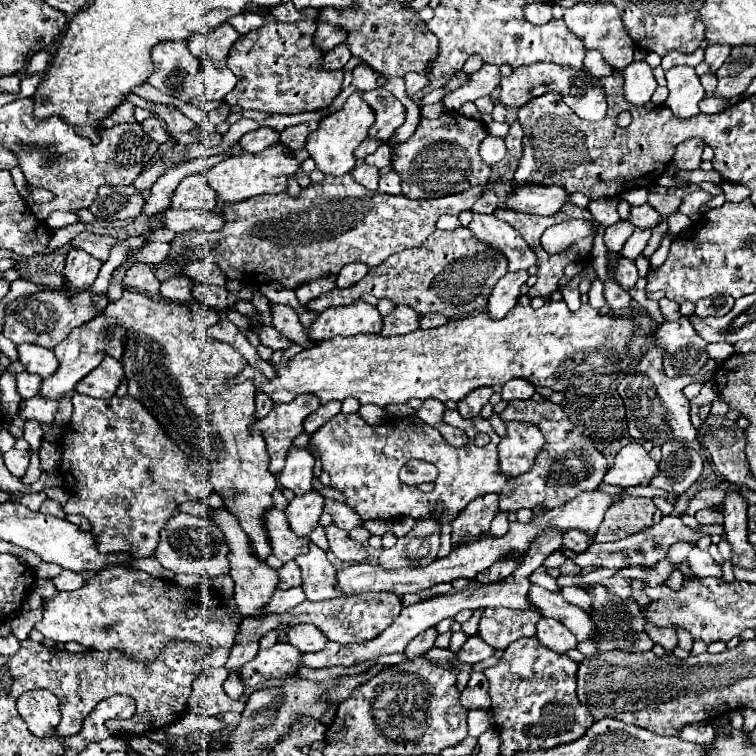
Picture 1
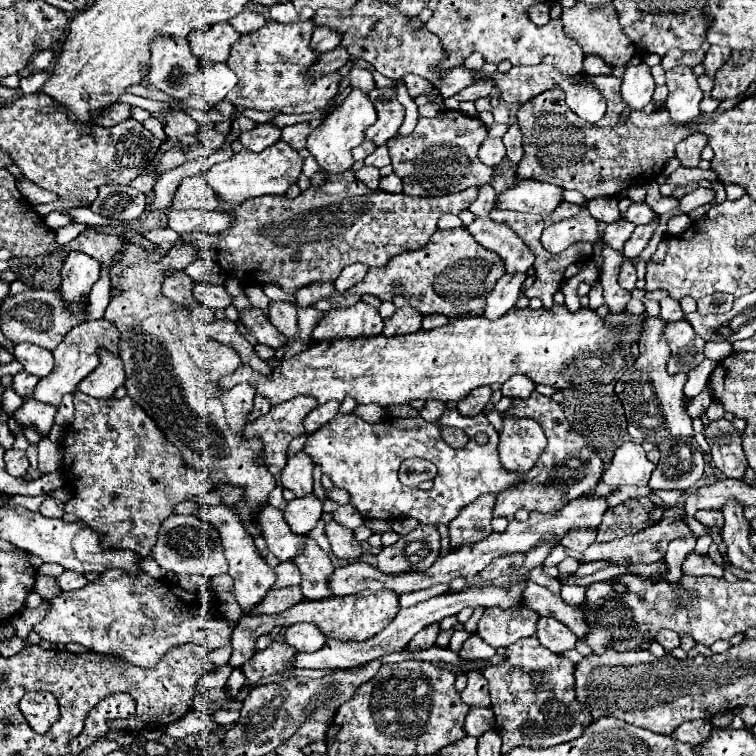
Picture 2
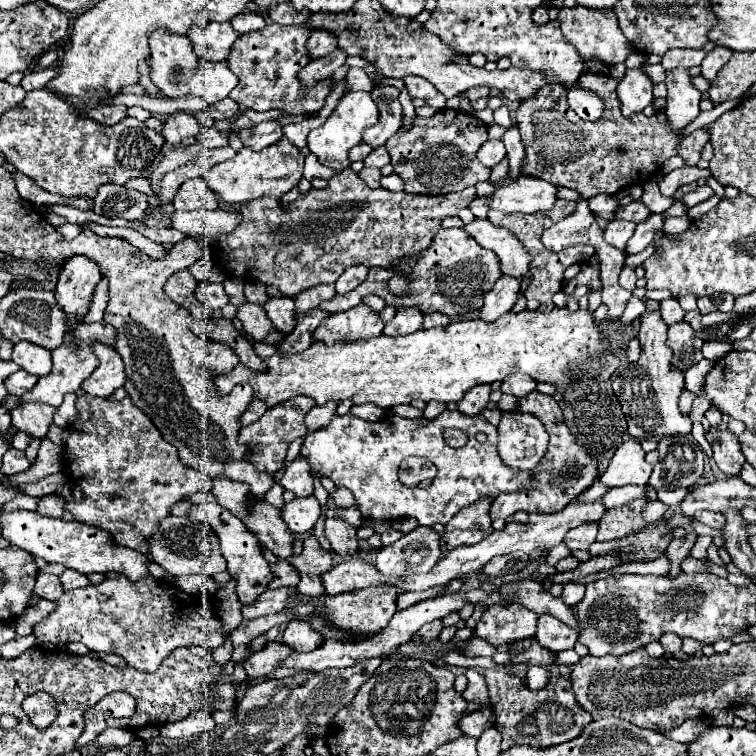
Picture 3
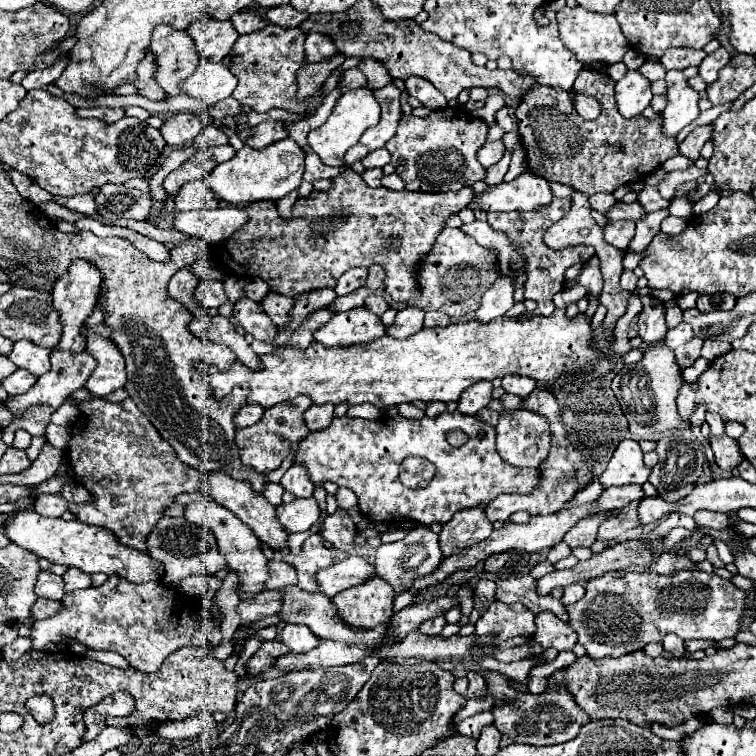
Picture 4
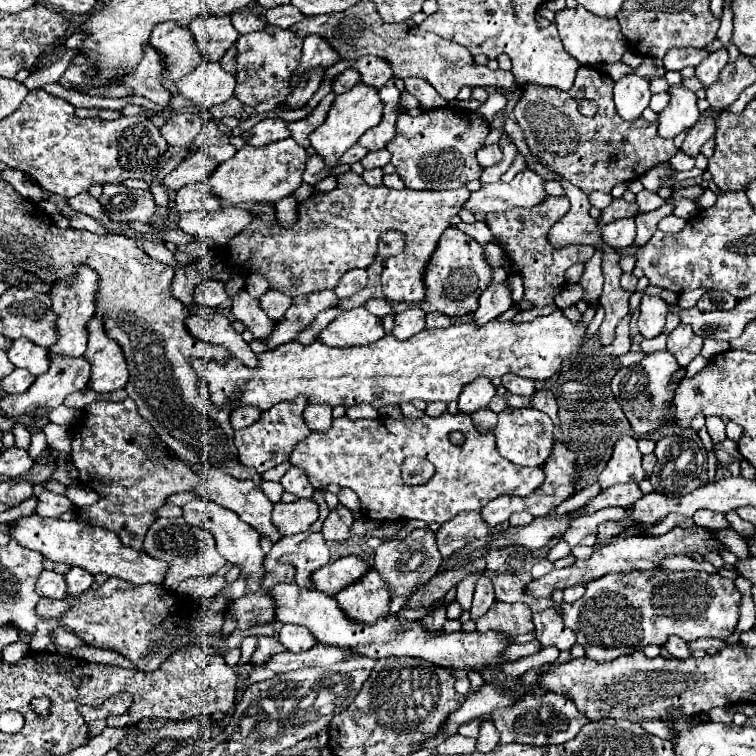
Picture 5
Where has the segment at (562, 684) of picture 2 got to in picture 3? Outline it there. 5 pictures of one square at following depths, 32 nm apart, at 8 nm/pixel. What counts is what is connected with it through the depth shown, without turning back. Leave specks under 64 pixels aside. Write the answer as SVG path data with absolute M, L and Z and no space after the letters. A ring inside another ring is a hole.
M526 638L526 640L520 640L516 644L510 646L512 652L518 652L518 656L512 660L512 662L524 662L528 666L548 666L554 662L554 656L542 648L534 638ZM560 666L548 676L548 684L540 692L532 692L524 686L524 682L516 676L510 676L506 670L486 670L484 678L488 684L488 692L492 698L492 712L496 718L496 728L502 734L502 750L526 744L534 748L546 748L556 746L562 742L568 742L580 734L580 730L592 722L590 714L576 704L576 698L572 696L570 678L568 672L570 666Z

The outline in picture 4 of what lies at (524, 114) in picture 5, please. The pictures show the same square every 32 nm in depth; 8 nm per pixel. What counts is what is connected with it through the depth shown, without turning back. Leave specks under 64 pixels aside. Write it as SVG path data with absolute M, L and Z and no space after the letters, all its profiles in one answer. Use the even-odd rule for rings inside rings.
M584 68L576 82L574 92L584 92L600 100L600 116L596 120L584 120L572 106L572 90L560 90L552 86L532 88L516 108L516 120L522 140L528 150L528 168L536 174L544 174L546 180L570 184L586 196L594 192L614 192L620 184L632 184L644 180L654 168L674 156L676 140L660 132L660 116L646 120L636 116L626 120L618 114L614 102L614 80L606 72Z

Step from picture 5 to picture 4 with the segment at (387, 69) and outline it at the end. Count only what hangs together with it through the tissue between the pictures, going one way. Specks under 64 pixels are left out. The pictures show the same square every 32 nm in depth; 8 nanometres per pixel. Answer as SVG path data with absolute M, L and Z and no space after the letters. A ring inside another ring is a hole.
M364 60L358 64L358 68L364 72L368 86L374 90L386 86L392 80L392 76L388 76L388 70L382 64L376 64L376 60Z

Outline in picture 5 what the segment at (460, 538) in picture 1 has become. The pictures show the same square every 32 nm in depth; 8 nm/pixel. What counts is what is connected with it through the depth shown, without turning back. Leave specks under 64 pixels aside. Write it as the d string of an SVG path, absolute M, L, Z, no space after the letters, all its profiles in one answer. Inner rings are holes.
M462 512L454 520L440 526L440 530L436 532L436 546L442 558L450 558L454 550L486 534L488 526L484 524L480 512Z

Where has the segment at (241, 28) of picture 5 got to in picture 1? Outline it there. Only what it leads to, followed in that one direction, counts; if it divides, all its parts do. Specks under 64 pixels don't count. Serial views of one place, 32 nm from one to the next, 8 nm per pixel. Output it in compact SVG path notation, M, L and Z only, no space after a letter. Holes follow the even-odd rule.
M242 12L238 16L234 16L232 20L228 20L240 34L246 34L250 30L258 30L264 26L264 18L258 12Z

